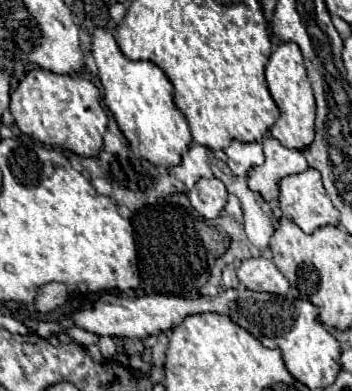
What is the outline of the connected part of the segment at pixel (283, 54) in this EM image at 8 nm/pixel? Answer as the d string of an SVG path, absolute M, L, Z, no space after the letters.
M280 43L266 65L266 85L280 109L280 119L272 125L270 133L280 139L280 143L288 143L288 147L306 149L314 141L314 119L316 119L316 103L314 91L306 75L304 59L300 47L296 43Z

